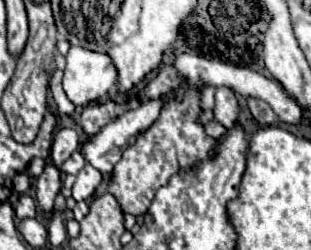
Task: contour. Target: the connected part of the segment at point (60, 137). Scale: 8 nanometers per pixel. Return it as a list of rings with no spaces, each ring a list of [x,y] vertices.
[[[59,129],[53,137],[51,145],[51,159],[59,167],[63,161],[71,157],[73,151],[79,147],[79,133],[75,129]]]

